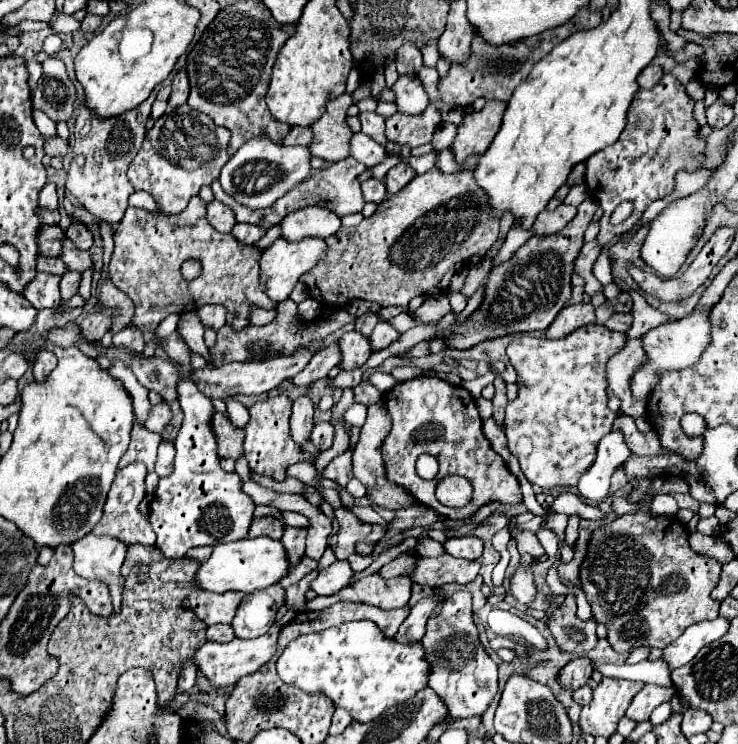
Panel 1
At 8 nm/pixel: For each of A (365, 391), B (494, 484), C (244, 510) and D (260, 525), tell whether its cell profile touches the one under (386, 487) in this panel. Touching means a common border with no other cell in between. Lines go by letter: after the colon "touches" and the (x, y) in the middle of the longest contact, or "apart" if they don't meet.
A: touches (374, 403)
B: touches (383, 458)
C: apart
D: apart

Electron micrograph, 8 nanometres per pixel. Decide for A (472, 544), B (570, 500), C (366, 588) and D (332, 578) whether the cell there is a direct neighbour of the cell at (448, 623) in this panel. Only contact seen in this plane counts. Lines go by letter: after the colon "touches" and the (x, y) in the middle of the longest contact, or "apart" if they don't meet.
A: apart
B: apart
C: apart
D: apart

